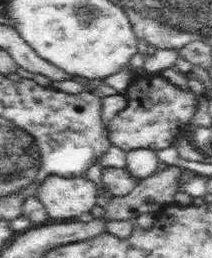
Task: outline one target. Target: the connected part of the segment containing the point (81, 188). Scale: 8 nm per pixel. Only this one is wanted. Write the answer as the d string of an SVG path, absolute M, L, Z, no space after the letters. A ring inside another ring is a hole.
M85 175L79 178L49 176L38 185L36 198L48 218L77 218L93 210L99 195L93 181Z

